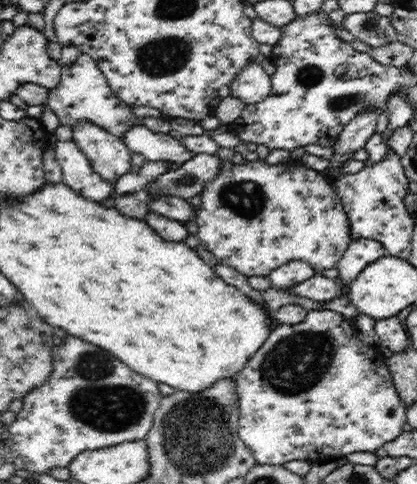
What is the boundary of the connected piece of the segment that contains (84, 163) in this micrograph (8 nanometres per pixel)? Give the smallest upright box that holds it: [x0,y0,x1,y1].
[53,140,114,202]

